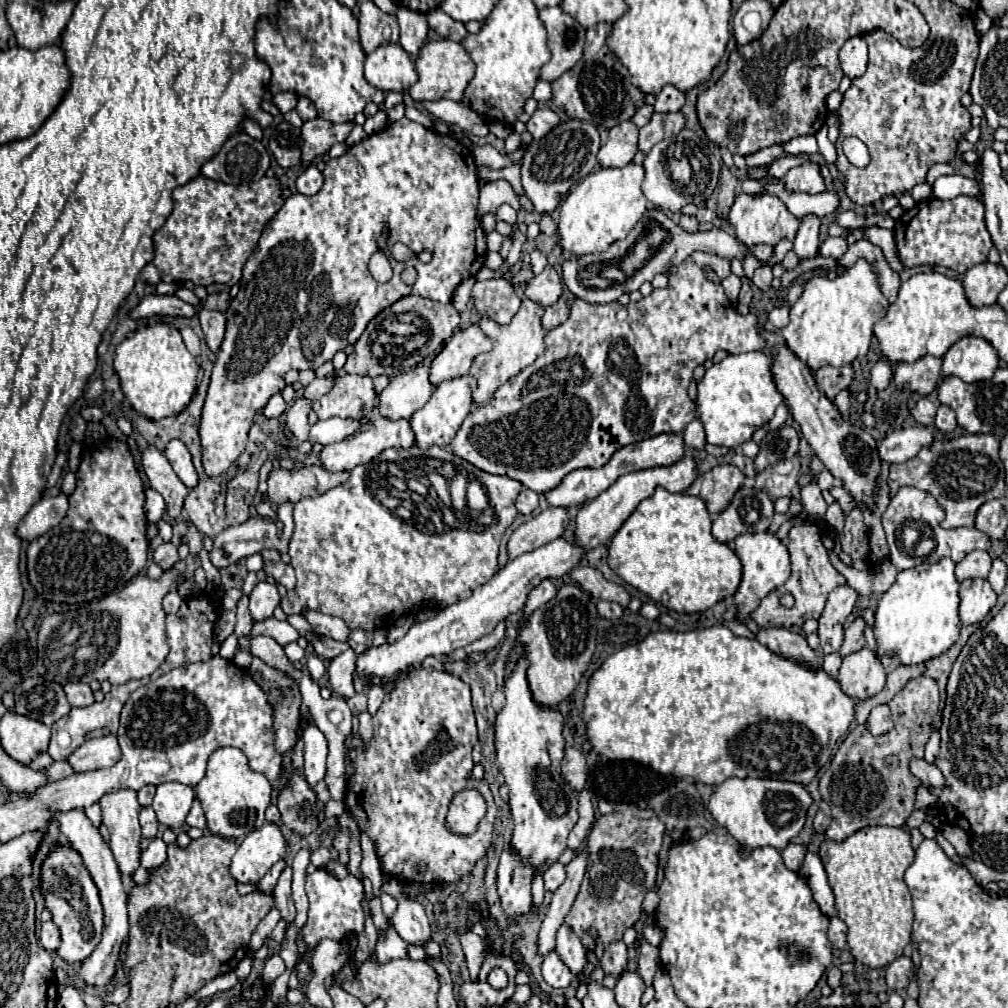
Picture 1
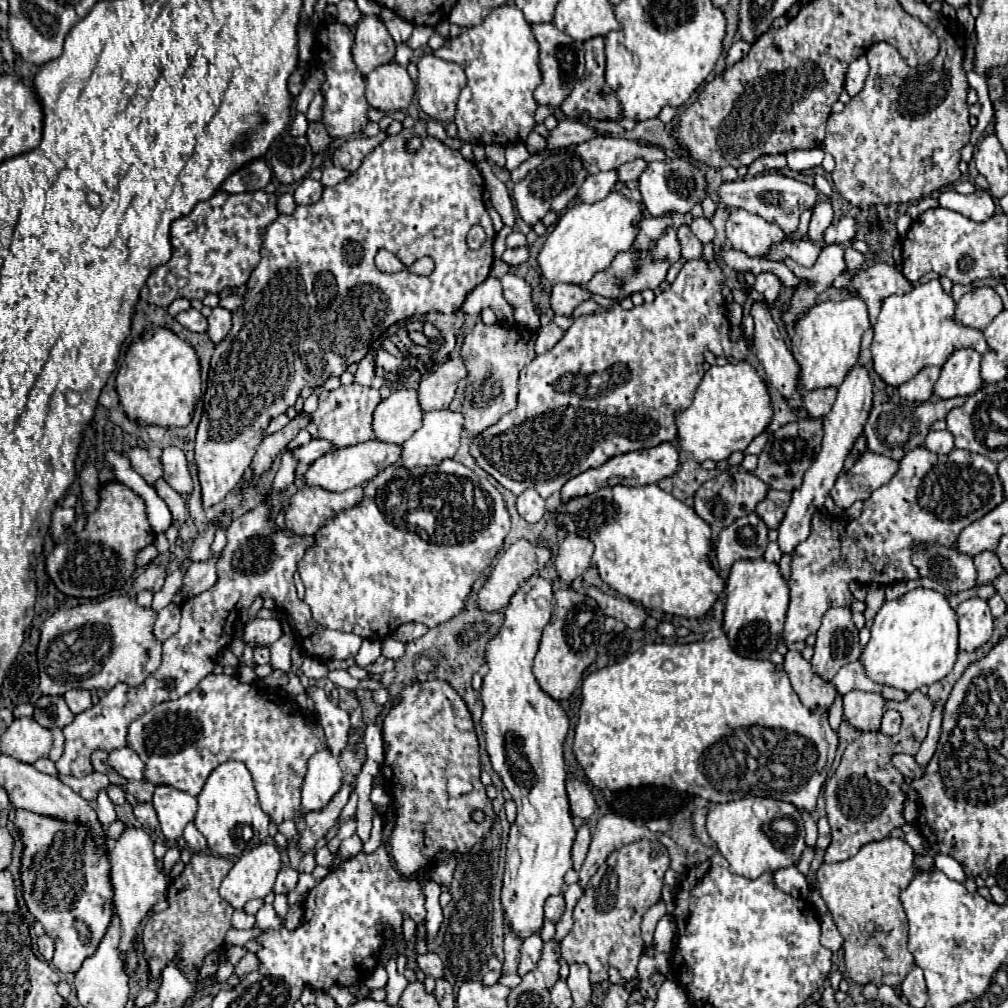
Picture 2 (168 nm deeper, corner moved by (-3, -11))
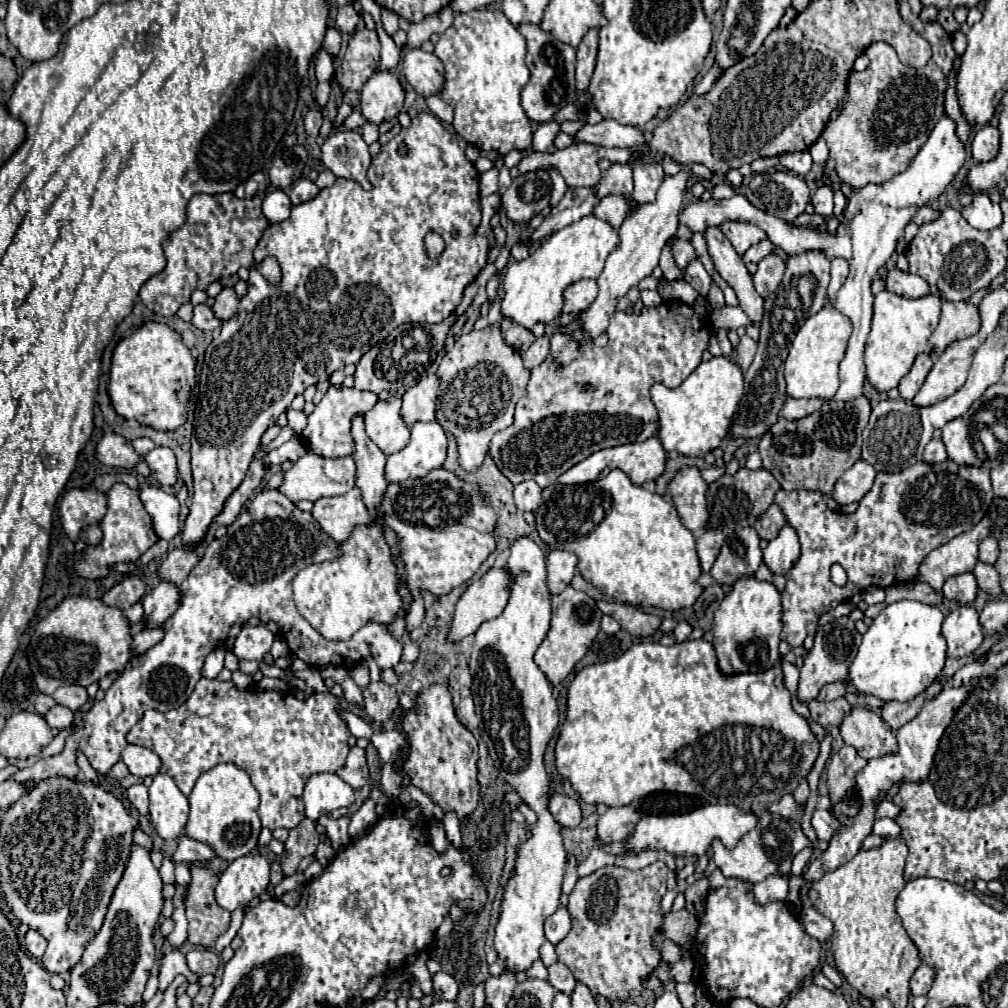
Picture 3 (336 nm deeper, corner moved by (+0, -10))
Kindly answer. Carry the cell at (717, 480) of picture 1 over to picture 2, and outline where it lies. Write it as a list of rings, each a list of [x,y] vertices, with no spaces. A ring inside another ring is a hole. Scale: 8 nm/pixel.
[[[732,471],[730,473],[720,473],[716,479],[704,483],[698,491],[696,491],[696,501],[694,501],[694,511],[716,531],[724,529],[726,525],[732,525],[738,517],[746,517],[750,515],[756,505],[766,497],[770,485],[766,485],[762,479],[758,479],[754,473],[740,473],[740,471]]]

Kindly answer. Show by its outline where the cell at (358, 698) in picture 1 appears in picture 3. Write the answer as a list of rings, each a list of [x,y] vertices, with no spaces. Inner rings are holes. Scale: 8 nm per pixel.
[[[305,818],[299,826],[295,826],[291,832],[289,832],[289,840],[285,842],[285,852],[281,856],[281,866],[283,866],[283,872],[285,876],[291,876],[299,862],[305,858],[305,856],[311,856],[319,846],[319,834],[315,832],[315,824]]]

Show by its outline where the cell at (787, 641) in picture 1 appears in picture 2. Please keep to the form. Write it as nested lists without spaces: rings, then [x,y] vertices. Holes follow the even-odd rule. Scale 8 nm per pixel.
[[[788,651],[784,657],[784,669],[790,677],[794,691],[798,693],[800,701],[810,709],[826,709],[830,711],[836,691],[830,681],[822,681],[798,651]]]

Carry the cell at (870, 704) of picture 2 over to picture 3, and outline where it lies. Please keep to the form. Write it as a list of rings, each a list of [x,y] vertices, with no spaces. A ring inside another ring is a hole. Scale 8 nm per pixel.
[[[853,706],[839,729],[845,744],[855,746],[857,752],[867,760],[897,754],[895,734],[883,724],[881,716],[869,708]]]

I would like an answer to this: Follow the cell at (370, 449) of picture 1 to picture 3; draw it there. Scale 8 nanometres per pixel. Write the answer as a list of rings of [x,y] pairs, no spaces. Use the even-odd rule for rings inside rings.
[[[307,452],[307,456],[299,458],[291,470],[285,472],[281,492],[291,500],[319,500],[325,496],[339,496],[343,492],[349,492],[355,486],[357,480],[357,464],[353,456],[343,456],[343,458],[325,458],[313,452]]]

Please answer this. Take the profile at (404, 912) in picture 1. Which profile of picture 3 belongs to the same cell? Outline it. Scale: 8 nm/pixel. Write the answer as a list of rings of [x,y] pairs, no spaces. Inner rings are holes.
[[[437,972],[433,976],[433,990],[439,1000],[449,1000],[449,1002],[453,1002],[459,992],[457,982],[447,972]]]

